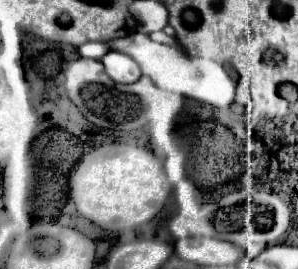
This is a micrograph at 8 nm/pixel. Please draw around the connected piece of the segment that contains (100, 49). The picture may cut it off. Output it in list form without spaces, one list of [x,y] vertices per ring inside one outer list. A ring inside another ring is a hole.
[[[128,34],[124,38],[116,38],[110,42],[86,42],[78,46],[78,52],[82,58],[94,58],[94,60],[100,60],[110,50],[118,50],[122,54],[132,56],[138,62],[142,74],[152,78],[154,84],[162,90],[176,92],[176,94],[182,94],[186,98],[192,98],[204,104],[212,104],[216,108],[228,108],[236,98],[236,82],[228,76],[222,64],[204,60],[204,58],[192,58],[180,46],[158,44],[150,40],[146,34]],[[216,70],[220,74],[216,74]]]

